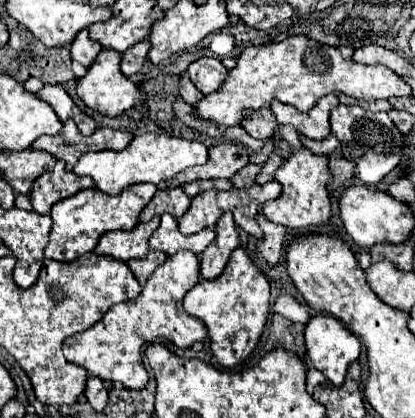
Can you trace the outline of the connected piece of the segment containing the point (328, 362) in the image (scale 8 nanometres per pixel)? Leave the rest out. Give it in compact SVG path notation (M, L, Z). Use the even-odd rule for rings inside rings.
M315 315L309 319L305 327L305 347L307 347L307 357L311 359L313 367L319 369L333 385L343 385L349 363L359 357L361 341L351 331L347 331L335 317Z

